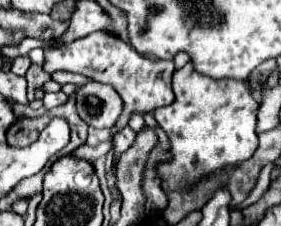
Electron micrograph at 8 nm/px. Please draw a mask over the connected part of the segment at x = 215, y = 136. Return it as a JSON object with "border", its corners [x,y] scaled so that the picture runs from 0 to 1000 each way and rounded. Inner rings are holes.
{"border":[[[669,274],[648,310],[612,327],[612,389],[626,442],[612,469],[584,469],[548,496],[562,558],[605,602],[612,708],[569,735],[584,788],[584,841],[669,841],[712,779],[747,770],[804,726],[847,726],[883,708],[911,646],[911,504],[918,460],[883,407],[861,354],[754,354],[698,327]]]}

